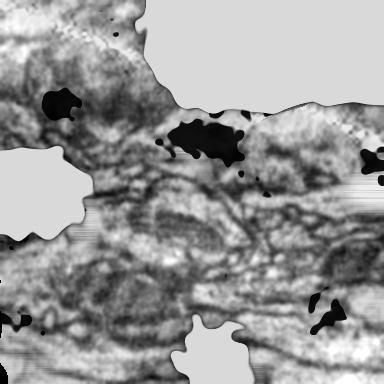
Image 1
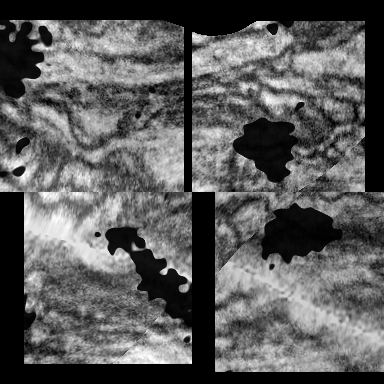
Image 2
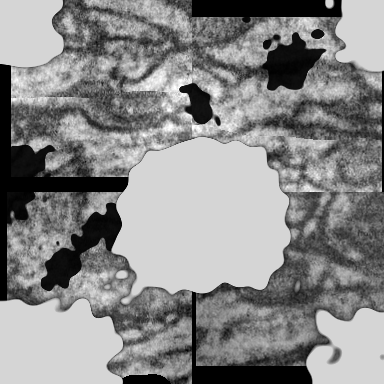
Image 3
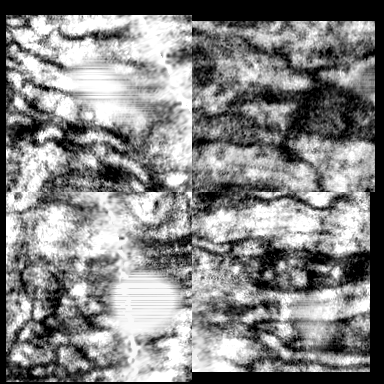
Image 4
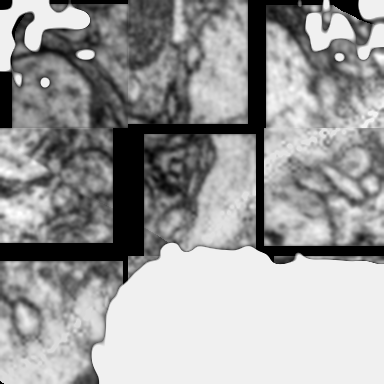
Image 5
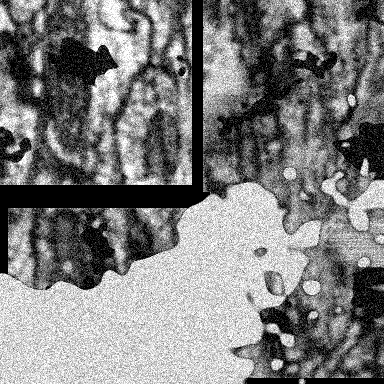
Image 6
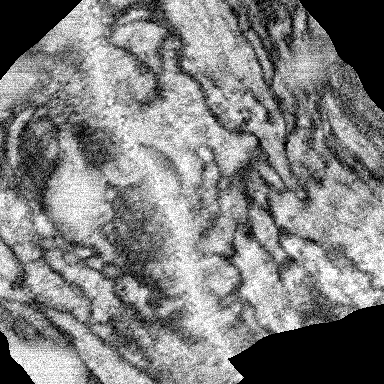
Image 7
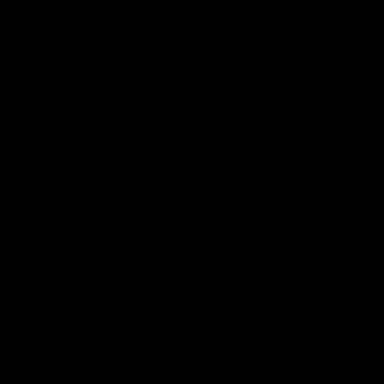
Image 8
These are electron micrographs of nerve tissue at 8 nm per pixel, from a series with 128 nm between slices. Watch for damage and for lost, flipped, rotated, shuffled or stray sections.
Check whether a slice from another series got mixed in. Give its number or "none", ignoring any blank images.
5

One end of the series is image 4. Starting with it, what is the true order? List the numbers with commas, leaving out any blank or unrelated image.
4, 6, 1, 2, 7, 3

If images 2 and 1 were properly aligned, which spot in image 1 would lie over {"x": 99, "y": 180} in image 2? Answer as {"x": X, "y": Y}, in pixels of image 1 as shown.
{"x": 117, "y": 162}

